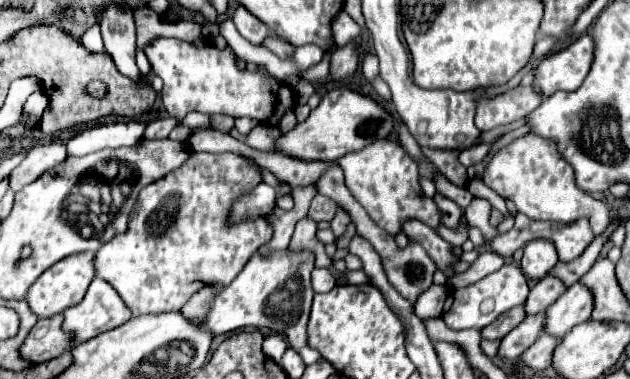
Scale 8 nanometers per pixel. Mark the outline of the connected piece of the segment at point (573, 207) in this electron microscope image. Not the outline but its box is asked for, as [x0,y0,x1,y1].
[481,134,611,234]

